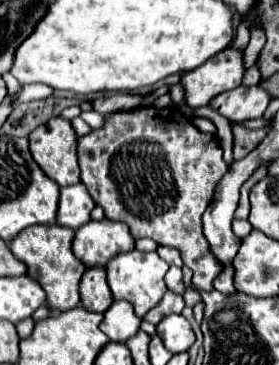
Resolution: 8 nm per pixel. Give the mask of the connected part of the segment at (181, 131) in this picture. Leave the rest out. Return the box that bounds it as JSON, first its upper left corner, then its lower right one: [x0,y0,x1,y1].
[78,108,228,290]

